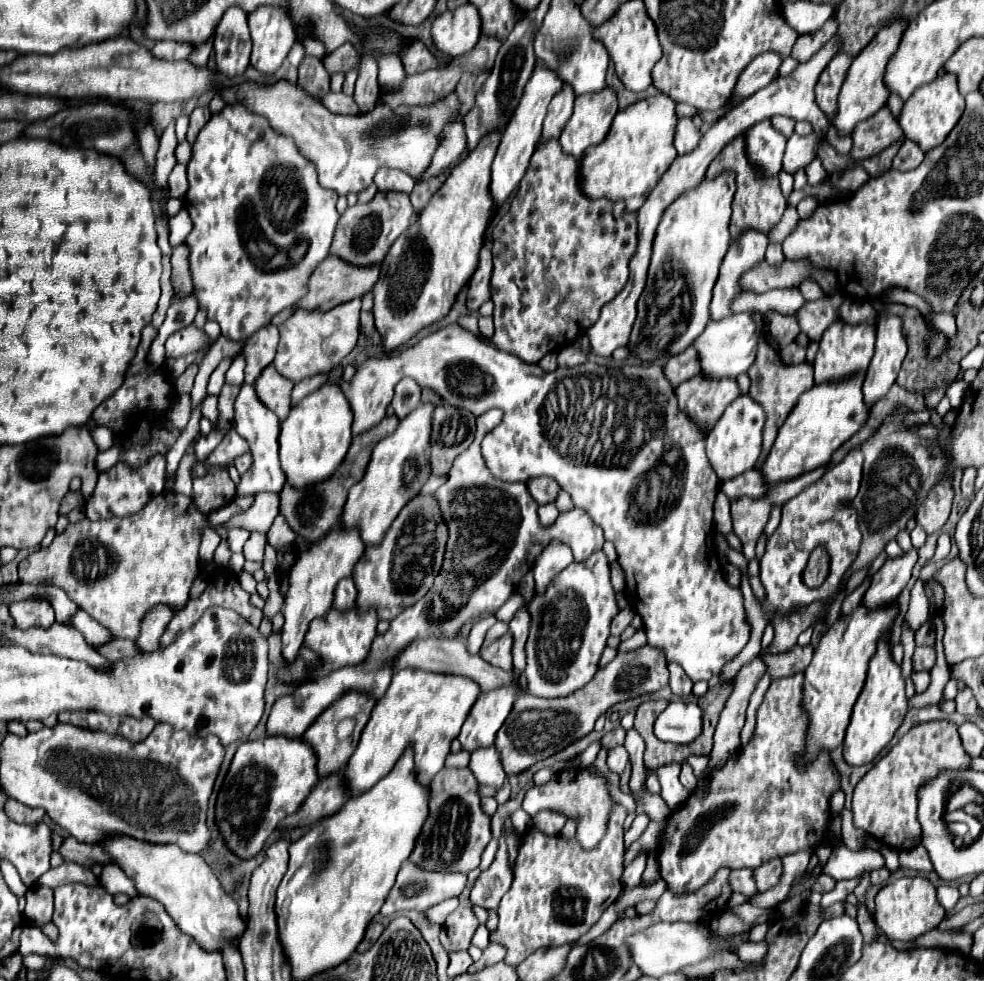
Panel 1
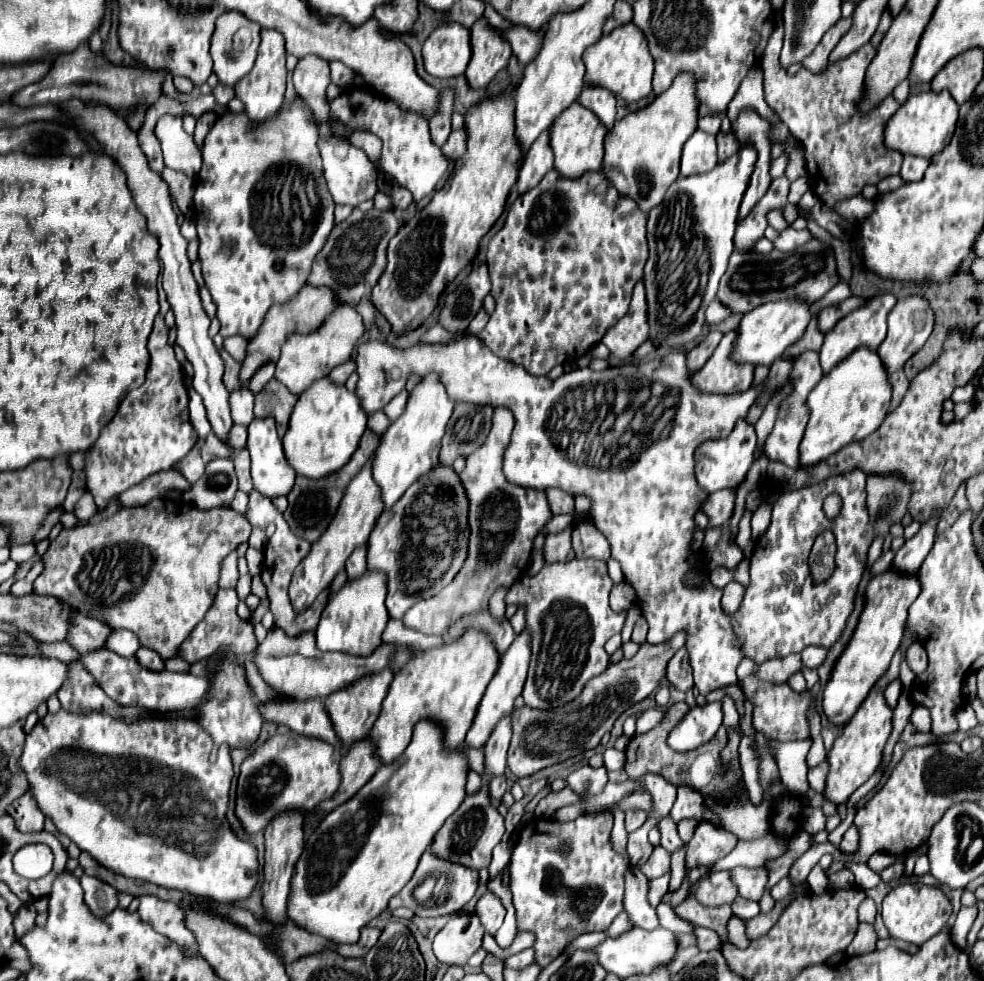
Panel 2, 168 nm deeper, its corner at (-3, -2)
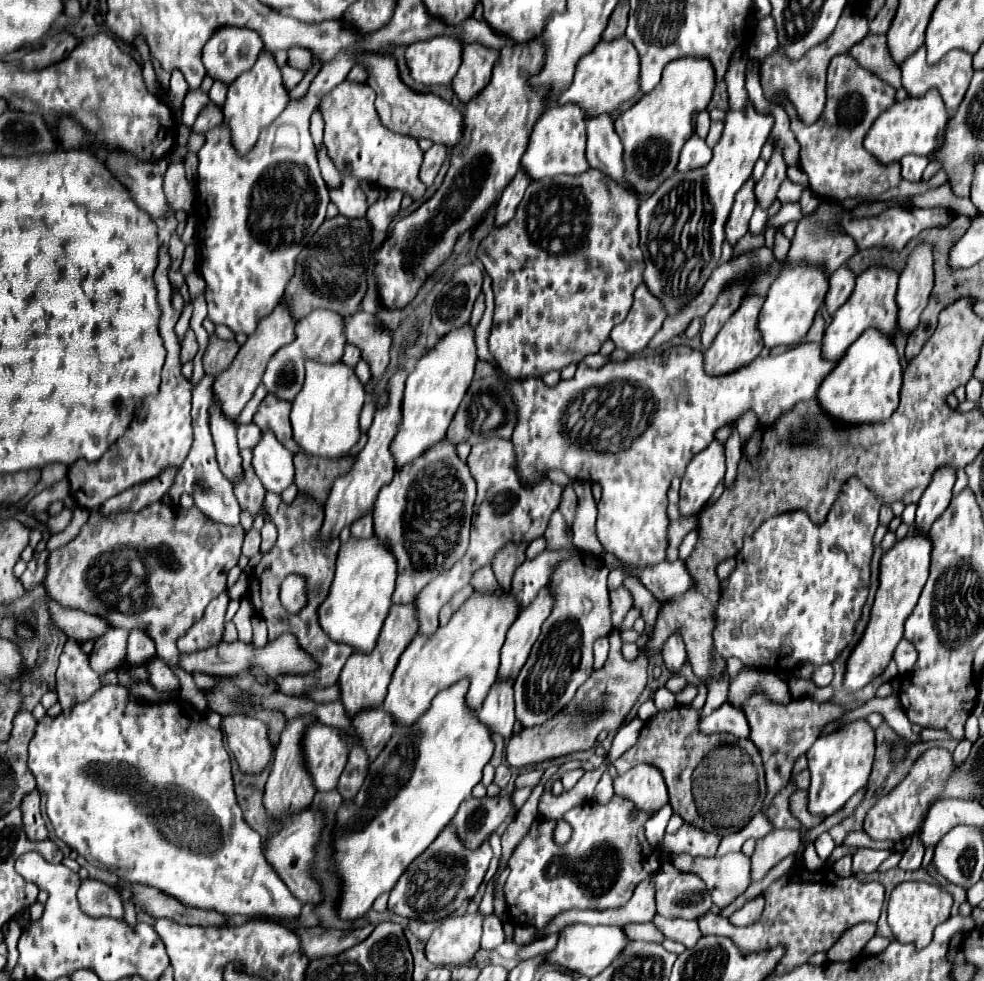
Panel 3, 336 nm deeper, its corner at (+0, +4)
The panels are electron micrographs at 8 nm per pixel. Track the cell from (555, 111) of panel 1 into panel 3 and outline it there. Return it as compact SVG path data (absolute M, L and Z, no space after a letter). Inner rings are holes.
M517 171L517 175L511 179L511 183L507 185L507 189L503 191L499 205L497 205L497 215L495 215L495 225L505 225L507 221L513 219L515 209L519 205L519 201L525 195L525 189L529 187L531 177L527 175L527 171Z

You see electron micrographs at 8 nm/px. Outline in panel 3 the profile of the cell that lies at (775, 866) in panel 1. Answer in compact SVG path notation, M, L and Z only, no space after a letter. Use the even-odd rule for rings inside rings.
M741 851L725 857L691 857L679 853L671 855L671 861L679 871L697 873L707 883L719 907L727 907L751 883L751 859Z

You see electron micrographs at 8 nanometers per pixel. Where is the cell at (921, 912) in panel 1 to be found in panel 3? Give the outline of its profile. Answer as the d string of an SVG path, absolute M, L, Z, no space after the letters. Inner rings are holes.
M925 881L899 883L889 895L887 923L889 923L893 935L899 943L915 943L921 949L921 947L931 943L933 929L949 917L951 905L953 905L953 897L937 885L931 885Z

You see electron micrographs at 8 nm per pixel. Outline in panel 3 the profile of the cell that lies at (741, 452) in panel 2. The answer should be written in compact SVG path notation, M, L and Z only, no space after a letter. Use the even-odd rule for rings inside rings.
M721 441L709 443L699 455L691 459L687 471L681 479L681 515L691 515L699 511L707 499L713 495L715 487L725 477L725 447Z

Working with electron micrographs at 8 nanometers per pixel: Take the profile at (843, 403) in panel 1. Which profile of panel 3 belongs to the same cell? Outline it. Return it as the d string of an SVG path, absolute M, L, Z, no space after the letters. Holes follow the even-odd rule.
M867 329L843 355L833 371L823 379L817 391L819 407L837 423L883 423L899 405L901 365L891 337L881 335L877 329Z

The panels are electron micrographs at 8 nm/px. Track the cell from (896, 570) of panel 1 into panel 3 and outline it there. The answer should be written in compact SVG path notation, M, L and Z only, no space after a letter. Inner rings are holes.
M945 467L945 469L935 471L933 481L925 489L925 493L917 505L917 517L915 517L915 525L911 527L911 531L927 533L931 529L935 519L947 509L947 505L951 501L953 483L955 483L955 471L953 469Z

